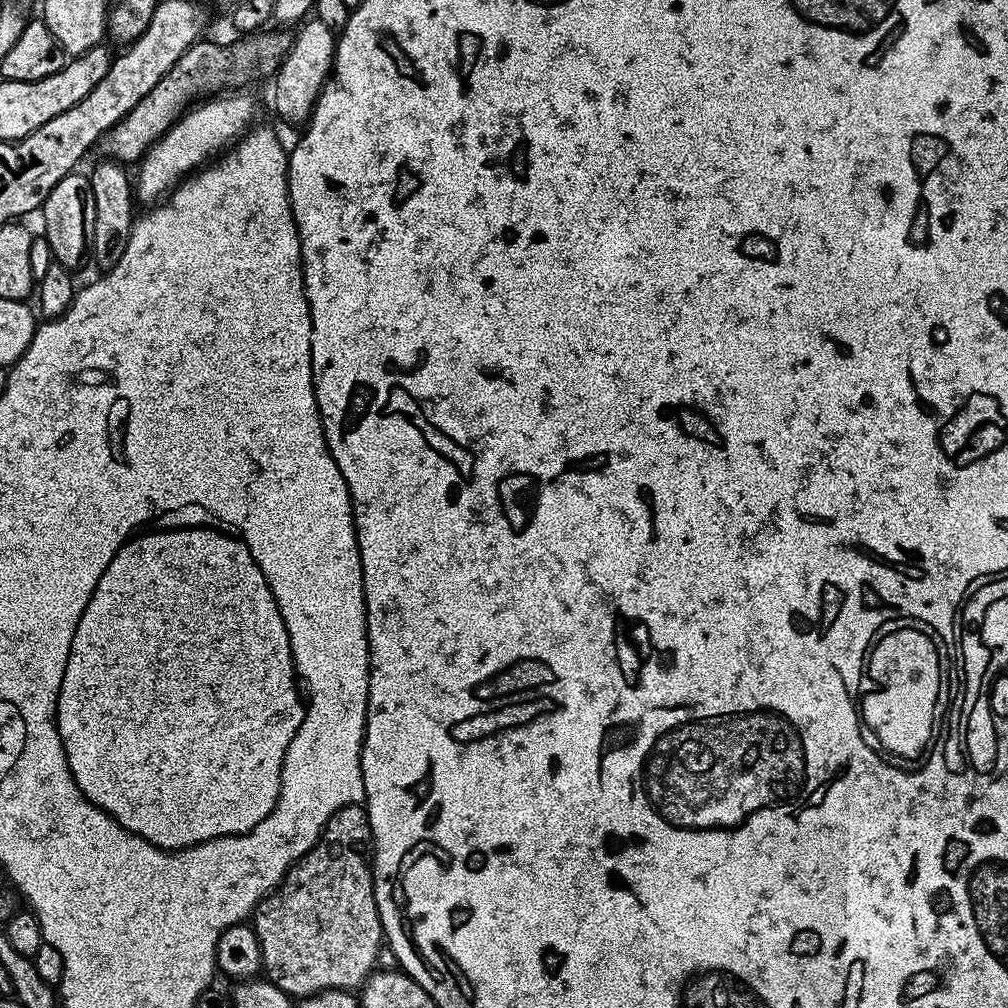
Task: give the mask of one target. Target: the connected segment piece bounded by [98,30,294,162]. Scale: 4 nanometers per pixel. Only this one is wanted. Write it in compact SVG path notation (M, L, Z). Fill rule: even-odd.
M288 30L268 31L236 38L240 40L234 41L233 44L193 44L190 50L186 50L186 54L182 54L182 58L178 58L178 62L174 62L174 66L165 74L162 82L158 82L154 90L150 90L150 94L146 94L146 98L142 98L142 102L138 102L138 106L134 106L134 110L130 110L128 116L124 116L110 131L104 133L98 141L99 150L104 151L105 157L117 162L139 161L184 115L189 105L197 99L195 96L199 92L204 92L207 88L216 88L219 84L240 84L251 72L275 73L281 60L288 53L294 36Z

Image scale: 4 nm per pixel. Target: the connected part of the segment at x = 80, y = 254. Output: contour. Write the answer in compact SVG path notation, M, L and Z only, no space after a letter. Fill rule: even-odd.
M75 172L62 178L57 186L51 190L44 203L40 207L40 215L42 214L42 222L44 224L44 232L42 232L44 239L51 248L53 259L64 265L66 269L76 270L84 260L87 261L94 238L94 221L95 221L95 205L94 194L91 179L82 172Z

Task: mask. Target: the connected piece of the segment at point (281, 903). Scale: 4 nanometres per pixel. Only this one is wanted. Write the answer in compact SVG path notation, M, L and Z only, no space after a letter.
M347 804L344 808L340 808L326 822L326 826L320 832L320 837L315 846L311 848L302 857L292 865L292 869L286 873L284 880L280 883L280 887L270 896L265 896L257 906L254 915L251 917L251 927L256 930L256 937L260 943L262 950L263 975L270 983L276 984L278 990L282 990L287 996L293 998L305 998L314 996L321 991L330 991L332 988L356 990L363 985L364 981L372 975L377 967L376 955L380 952L380 944L382 948L382 929L380 927L380 915L378 914L378 906L376 905L376 887L372 885L372 865L370 863L370 845L372 842L372 831L370 830L370 822L368 821L367 807L360 804Z

